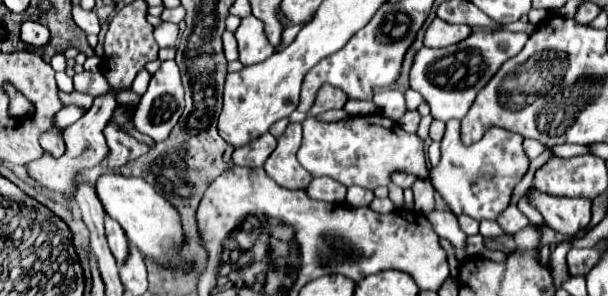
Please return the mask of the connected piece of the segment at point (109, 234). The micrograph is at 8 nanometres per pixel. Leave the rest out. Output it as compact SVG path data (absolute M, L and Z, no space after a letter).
M105 214L105 238L109 242L113 256L121 264L127 258L127 236L123 234L123 228L119 226L119 222L115 222L109 214Z

